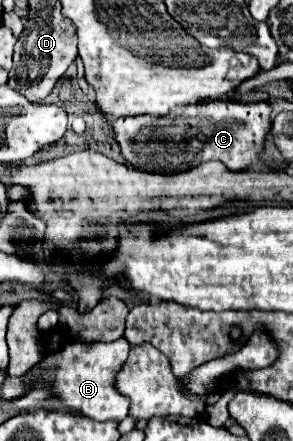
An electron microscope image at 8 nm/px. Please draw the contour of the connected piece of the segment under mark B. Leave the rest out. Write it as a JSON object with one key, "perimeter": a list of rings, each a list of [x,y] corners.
{"perimeter":[[[120,338],[114,342],[72,342],[58,352],[48,352],[38,366],[38,376],[34,380],[34,390],[52,390],[52,398],[64,404],[68,410],[80,412],[92,420],[124,420],[128,416],[130,402],[120,396],[114,388],[114,376],[122,362],[128,358],[130,344]]]}

